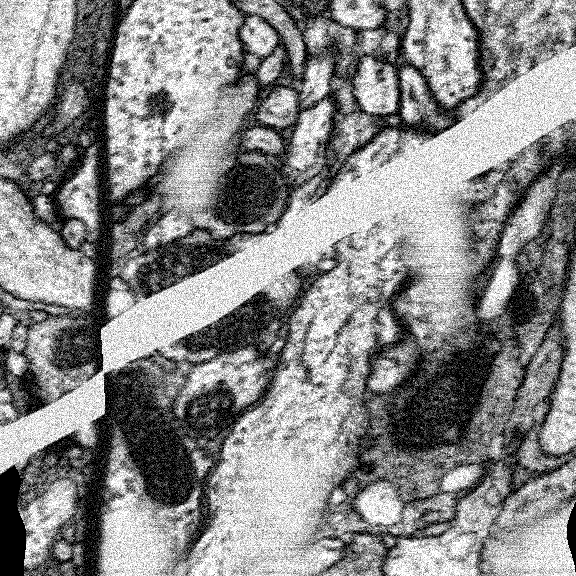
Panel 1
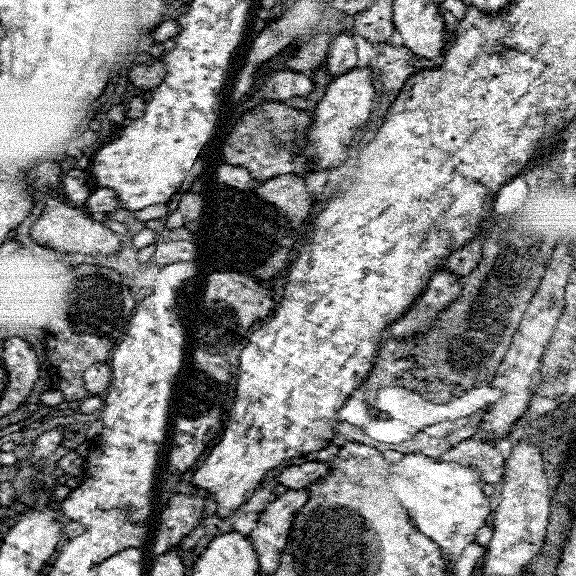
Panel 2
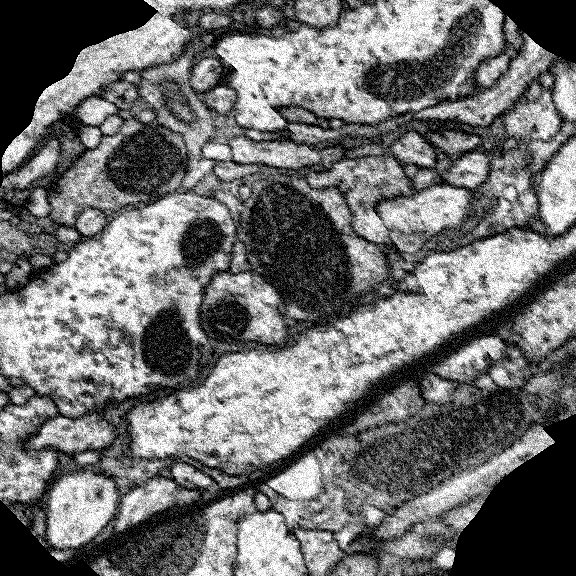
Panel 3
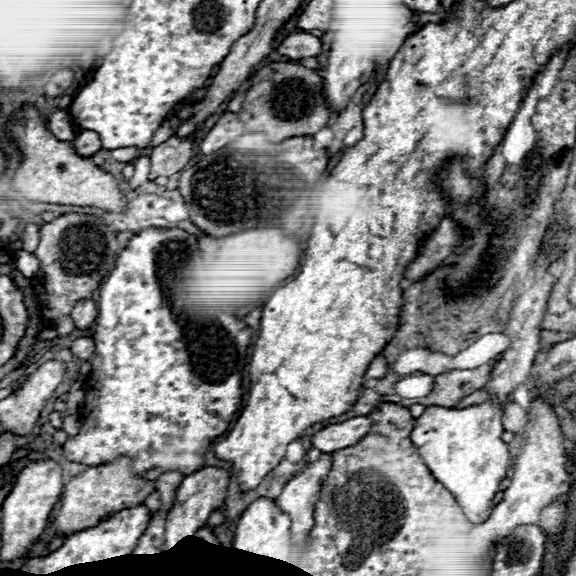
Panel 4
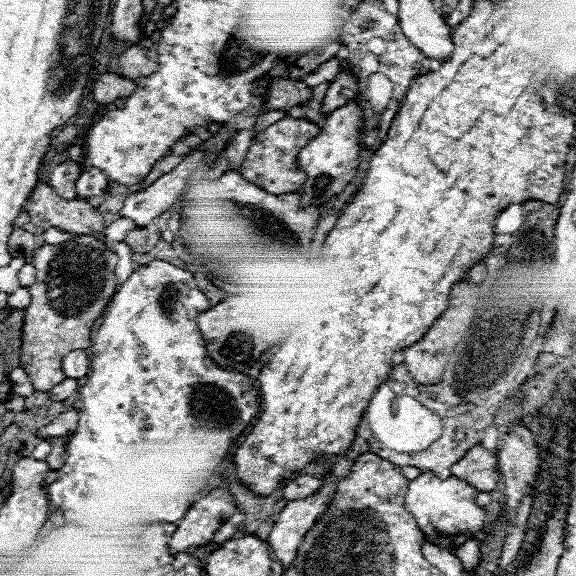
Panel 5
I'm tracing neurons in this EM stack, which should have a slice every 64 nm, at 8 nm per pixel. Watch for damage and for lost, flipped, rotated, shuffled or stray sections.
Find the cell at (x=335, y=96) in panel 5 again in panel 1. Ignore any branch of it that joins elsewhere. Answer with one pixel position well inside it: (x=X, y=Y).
(x=315, y=86)

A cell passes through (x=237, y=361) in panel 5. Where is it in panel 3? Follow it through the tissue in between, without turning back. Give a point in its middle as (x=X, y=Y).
(x=244, y=308)

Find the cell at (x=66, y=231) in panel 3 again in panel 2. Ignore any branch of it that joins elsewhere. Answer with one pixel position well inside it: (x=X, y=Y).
(x=93, y=405)

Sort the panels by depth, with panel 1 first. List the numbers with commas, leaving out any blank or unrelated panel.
1, 4, 2, 3, 5

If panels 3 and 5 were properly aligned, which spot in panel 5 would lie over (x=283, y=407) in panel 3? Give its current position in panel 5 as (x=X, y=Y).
(x=329, y=374)

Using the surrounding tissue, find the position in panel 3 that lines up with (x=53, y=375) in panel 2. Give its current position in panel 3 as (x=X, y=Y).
(x=60, y=189)

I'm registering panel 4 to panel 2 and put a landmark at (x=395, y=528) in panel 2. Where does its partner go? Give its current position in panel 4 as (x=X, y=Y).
(x=420, y=479)

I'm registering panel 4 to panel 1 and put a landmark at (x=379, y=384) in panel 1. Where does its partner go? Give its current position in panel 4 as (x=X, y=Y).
(x=412, y=264)

